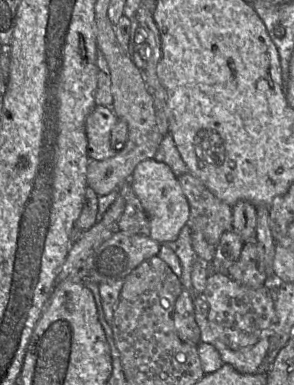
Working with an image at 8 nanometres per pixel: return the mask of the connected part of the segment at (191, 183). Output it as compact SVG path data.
M191 173L178 177L182 190L188 200L190 217L187 225L190 230L199 231L211 245L217 247L223 233L233 229L232 208L218 199L198 178Z

